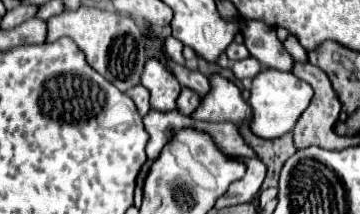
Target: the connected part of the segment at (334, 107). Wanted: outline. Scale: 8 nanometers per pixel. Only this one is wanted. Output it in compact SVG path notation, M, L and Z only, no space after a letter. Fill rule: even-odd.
M295 63L293 73L299 79L307 81L315 91L309 107L301 113L299 121L293 127L295 147L303 149L317 145L323 149L331 149L333 123L337 121L337 115L341 111L341 103L331 89L331 81L319 67L311 63Z

